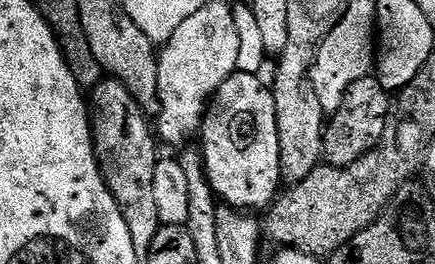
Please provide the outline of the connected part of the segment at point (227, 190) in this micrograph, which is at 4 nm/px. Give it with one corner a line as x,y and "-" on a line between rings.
231,73
208,102
198,134
210,187
225,206
241,211
267,210
282,189
274,95
260,79
255,73

